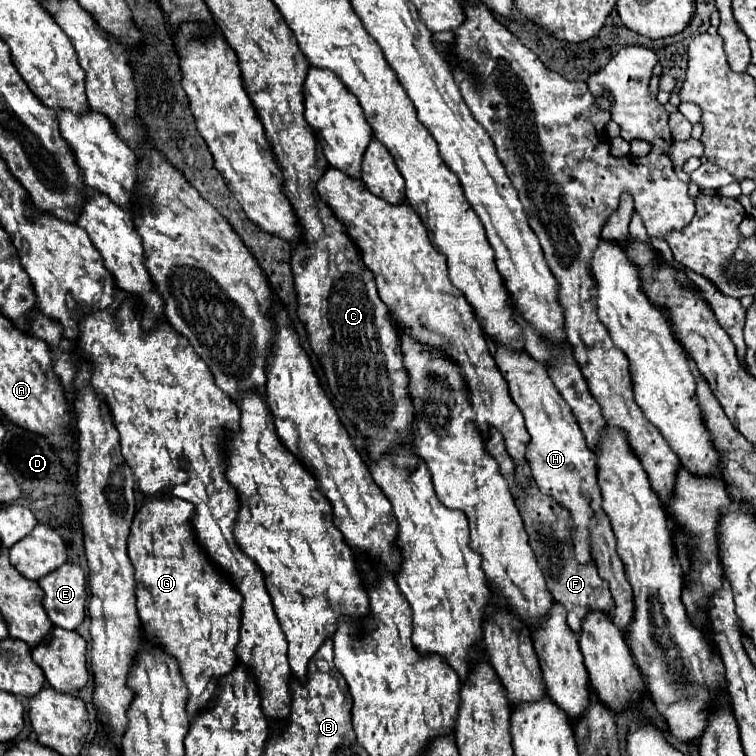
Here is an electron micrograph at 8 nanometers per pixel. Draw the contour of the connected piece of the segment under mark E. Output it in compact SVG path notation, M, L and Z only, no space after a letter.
M66 562L54 570L54 574L46 574L42 582L38 582L44 590L44 610L50 620L66 630L76 630L86 616L86 574L80 566Z

